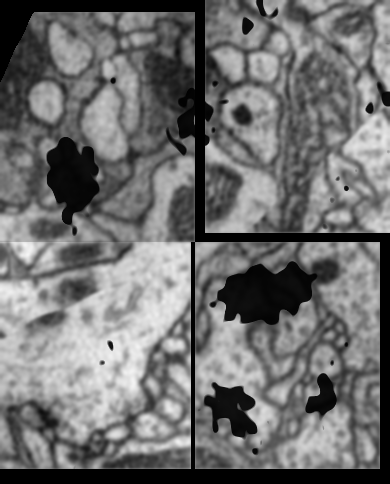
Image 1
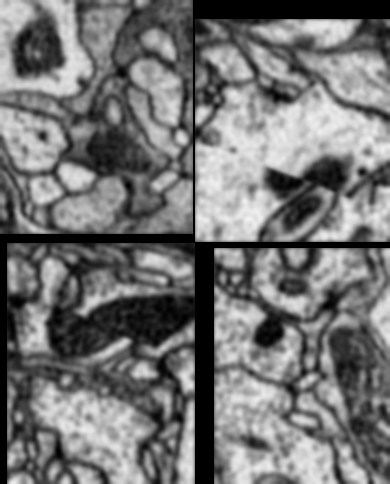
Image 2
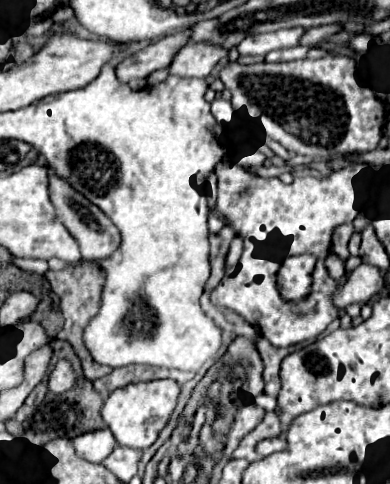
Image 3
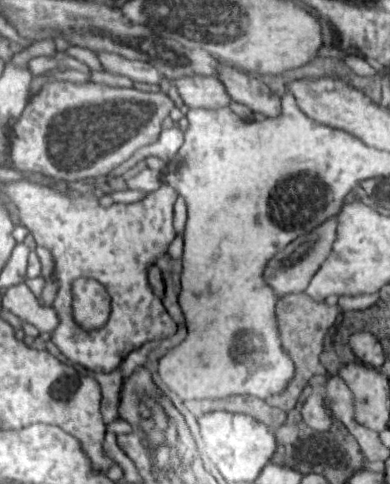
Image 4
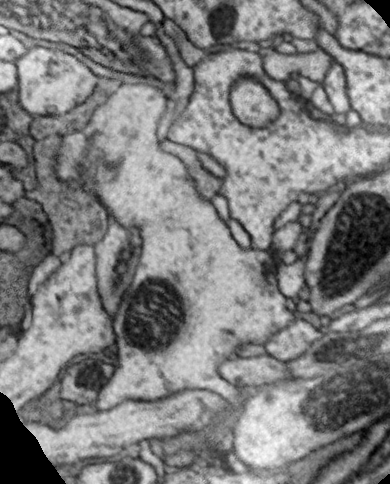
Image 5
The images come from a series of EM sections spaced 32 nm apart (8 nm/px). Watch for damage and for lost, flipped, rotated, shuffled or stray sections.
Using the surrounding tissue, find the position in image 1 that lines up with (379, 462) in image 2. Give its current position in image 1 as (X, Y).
(341, 86)

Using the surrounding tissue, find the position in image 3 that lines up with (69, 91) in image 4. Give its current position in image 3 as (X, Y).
(328, 68)

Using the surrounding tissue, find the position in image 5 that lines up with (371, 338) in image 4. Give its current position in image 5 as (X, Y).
(10, 250)

